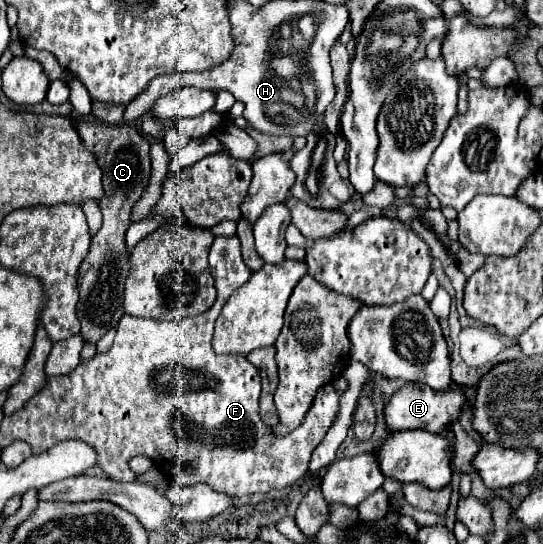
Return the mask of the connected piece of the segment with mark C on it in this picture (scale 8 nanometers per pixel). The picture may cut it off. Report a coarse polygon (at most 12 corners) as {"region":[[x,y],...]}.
{"region":[[78,119],[102,169],[102,227],[78,271],[82,337],[124,315],[130,211],[150,181],[148,139]]}

